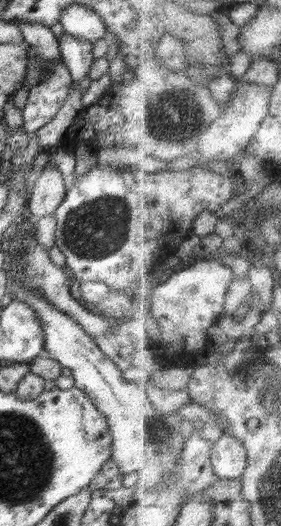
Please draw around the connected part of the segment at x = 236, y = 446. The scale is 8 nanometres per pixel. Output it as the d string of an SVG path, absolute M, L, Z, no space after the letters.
M225 433L213 449L213 463L223 480L241 480L249 467L249 448L232 433Z

